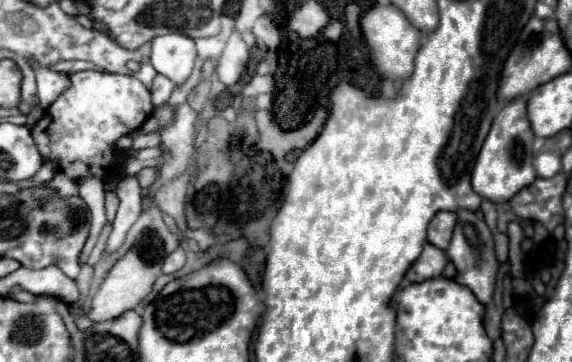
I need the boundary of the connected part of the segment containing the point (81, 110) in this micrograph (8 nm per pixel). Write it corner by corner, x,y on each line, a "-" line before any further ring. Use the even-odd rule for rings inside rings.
79,71
71,75
71,87
53,101
45,117
31,129
31,135
45,161
57,159
59,169
71,179
95,175
105,181
119,169
113,157
113,143
125,133
137,131
151,113
151,93
133,75
-
75,165
83,165
83,169
75,169

